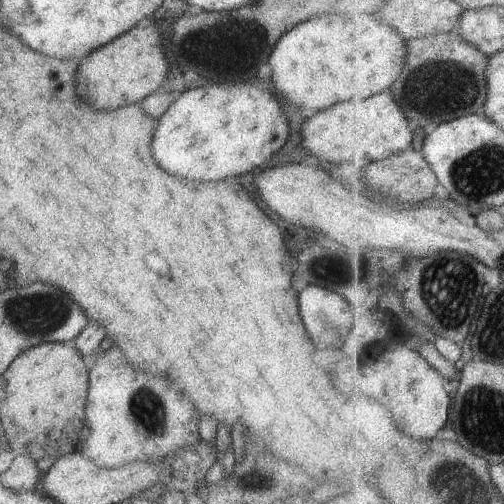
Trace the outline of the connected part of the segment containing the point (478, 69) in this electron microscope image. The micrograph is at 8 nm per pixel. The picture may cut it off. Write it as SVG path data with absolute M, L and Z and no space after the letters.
M459 30L411 40L411 56L393 94L411 118L413 128L449 122L481 111L487 102L487 66L489 58L478 46L469 44Z

